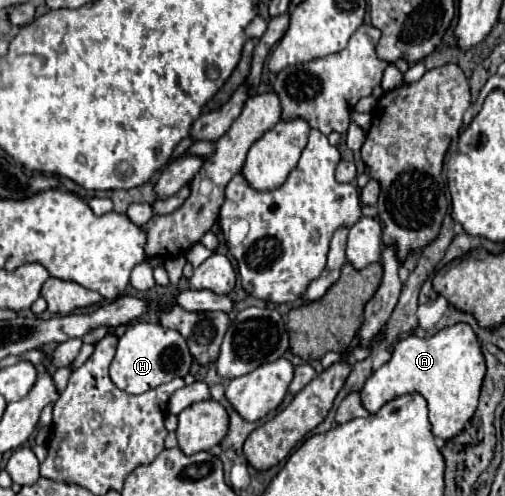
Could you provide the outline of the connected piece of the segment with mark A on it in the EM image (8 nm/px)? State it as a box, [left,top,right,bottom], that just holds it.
[361,323,485,439]

